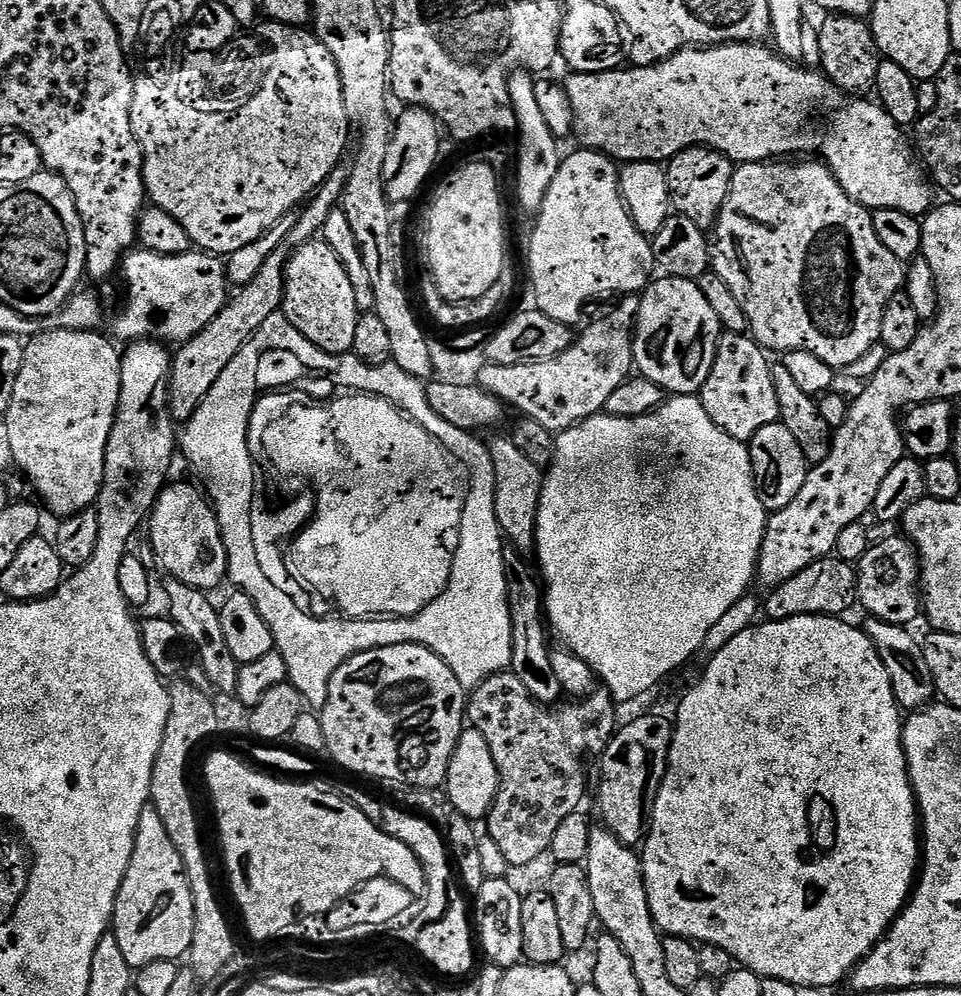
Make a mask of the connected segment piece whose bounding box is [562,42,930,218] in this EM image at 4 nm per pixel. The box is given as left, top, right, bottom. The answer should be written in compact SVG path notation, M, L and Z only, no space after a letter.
M753 42L750 44L717 44L715 46L693 46L690 48L682 48L679 52L676 52L670 58L666 58L662 62L658 62L657 64L651 64L650 66L646 66L645 68L637 68L635 66L625 66L617 71L614 72L599 72L598 74L590 74L589 72L577 72L575 74L569 75L568 81L563 81L562 87L565 92L568 94L568 102L572 106L572 122L574 125L574 132L575 135L578 137L580 135L580 144L583 145L585 148L590 148L598 152L605 152L607 156L611 156L613 160L617 162L631 162L634 160L651 160L653 162L667 162L672 159L672 157L678 155L684 148L694 148L694 147L701 147L701 148L715 148L716 151L721 152L723 156L727 156L729 160L735 162L737 165L742 164L758 164L761 162L772 162L775 161L777 158L788 158L791 152L804 152L800 154L816 154L812 152L820 152L819 159L823 161L823 163L828 165L828 169L834 174L834 178L840 183L842 186L842 190L846 190L846 194L849 196L850 199L856 200L859 202L863 208L867 208L869 210L875 210L877 208L889 208L890 210L902 210L906 214L910 214L911 216L915 216L917 218L923 217L925 213L929 211L930 203L928 204L928 184L930 188L930 180L927 175L922 174L921 165L919 163L912 164L912 156L914 160L914 148L913 145L910 143L909 137L908 140L904 137L904 132L901 125L896 121L888 112L887 108L881 106L879 103L871 104L871 99L868 98L853 98L848 95L847 92L841 92L839 88L835 88L832 85L832 81L828 79L827 76L824 75L823 71L820 70L813 70L809 67L801 66L799 63L792 63L791 60L787 60L777 51L775 47L769 46L764 42Z

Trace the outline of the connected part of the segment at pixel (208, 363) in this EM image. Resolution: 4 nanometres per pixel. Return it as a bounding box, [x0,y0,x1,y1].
[169,247,290,424]

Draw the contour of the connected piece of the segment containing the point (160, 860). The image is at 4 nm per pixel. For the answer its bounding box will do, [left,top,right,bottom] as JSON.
[110,807,194,970]

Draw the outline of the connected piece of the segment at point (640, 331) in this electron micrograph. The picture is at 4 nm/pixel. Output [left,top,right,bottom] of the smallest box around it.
[632,275,722,396]

